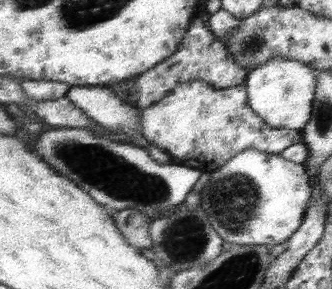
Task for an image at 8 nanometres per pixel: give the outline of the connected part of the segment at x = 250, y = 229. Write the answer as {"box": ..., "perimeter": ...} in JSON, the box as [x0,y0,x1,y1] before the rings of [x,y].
{"box":[201,148,313,245],"perimeter":[[[252,148],[245,153],[238,154],[226,166],[211,171],[210,180],[201,190],[201,207],[208,212],[212,225],[224,240],[239,245],[266,245],[287,244],[296,232],[303,226],[308,205],[313,202],[312,176],[309,174],[307,164],[286,159],[282,153],[272,154]]]}

